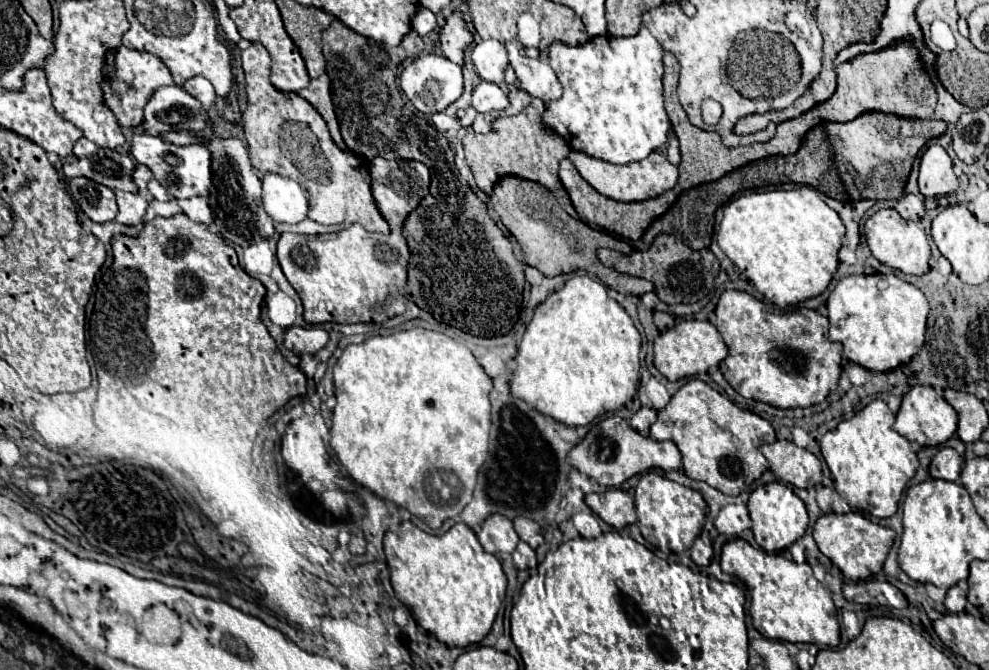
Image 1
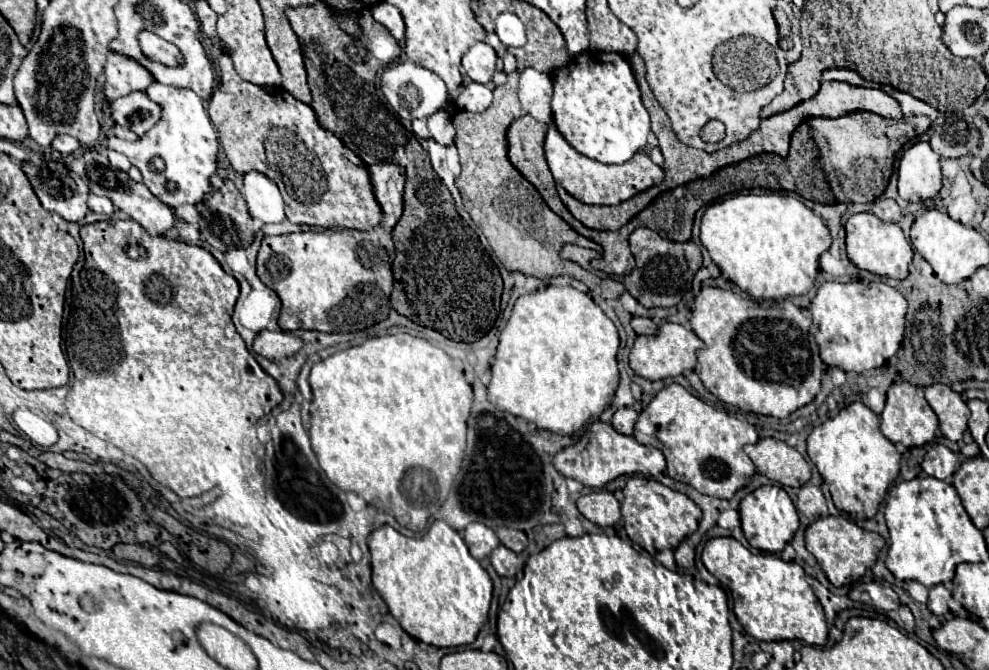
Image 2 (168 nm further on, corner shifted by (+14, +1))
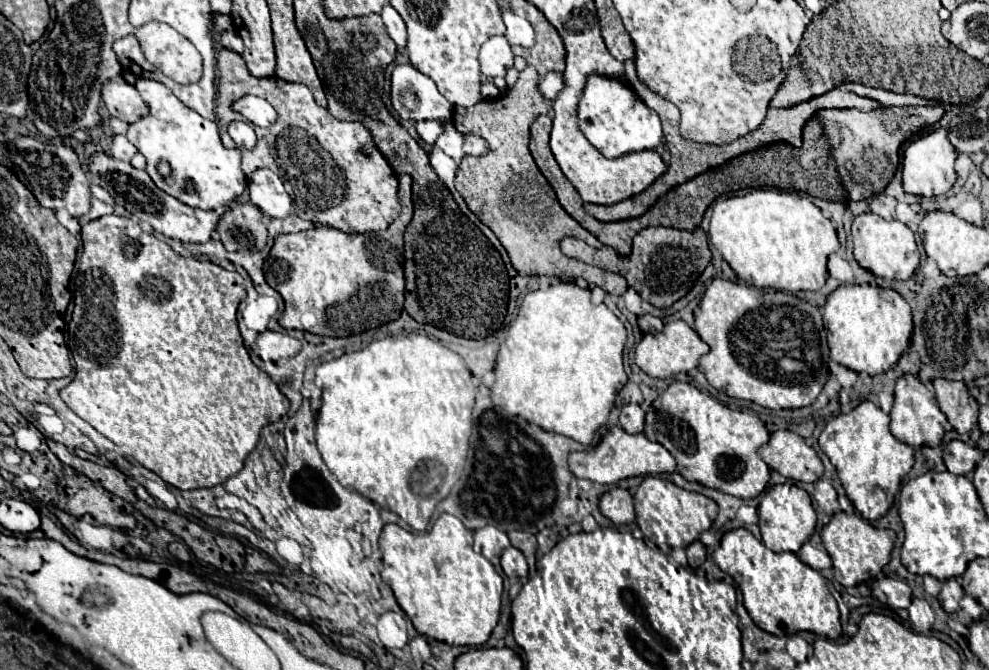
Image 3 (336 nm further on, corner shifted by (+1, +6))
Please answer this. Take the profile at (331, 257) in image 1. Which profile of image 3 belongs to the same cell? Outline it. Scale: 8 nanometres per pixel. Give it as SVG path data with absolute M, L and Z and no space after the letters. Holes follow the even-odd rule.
M313 227L305 233L287 233L275 237L263 271L267 283L279 291L285 301L285 311L279 317L285 329L303 329L325 337L349 337L389 323L403 311L405 277L401 259L389 241L377 233L341 233L335 227Z

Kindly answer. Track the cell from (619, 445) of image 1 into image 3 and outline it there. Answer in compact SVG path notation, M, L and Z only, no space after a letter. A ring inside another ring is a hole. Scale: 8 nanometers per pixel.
M619 425L611 427L603 441L593 447L591 451L573 451L569 453L569 469L575 477L583 477L595 483L613 485L621 479L635 477L635 475L661 475L675 471L675 457L657 441L649 441L643 433L629 435Z

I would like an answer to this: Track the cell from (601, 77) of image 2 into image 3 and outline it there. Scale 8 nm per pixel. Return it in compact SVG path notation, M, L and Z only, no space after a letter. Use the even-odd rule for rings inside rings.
M597 73L587 77L587 85L579 99L579 129L589 143L607 159L617 159L629 153L655 149L663 137L661 119L645 101L631 89L627 81L615 77L601 77Z

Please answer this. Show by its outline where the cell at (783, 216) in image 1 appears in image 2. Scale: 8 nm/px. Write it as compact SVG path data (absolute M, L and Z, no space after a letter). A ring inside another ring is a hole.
M740 194L706 208L700 224L700 242L742 292L752 298L804 296L816 280L818 258L830 248L832 238L810 208L790 194Z

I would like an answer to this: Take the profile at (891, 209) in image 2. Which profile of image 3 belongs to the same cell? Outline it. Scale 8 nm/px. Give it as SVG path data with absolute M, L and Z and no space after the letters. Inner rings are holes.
M881 193L881 195L871 199L871 211L881 215L887 221L895 219L895 207L897 207L897 199L895 197L889 197L889 195Z

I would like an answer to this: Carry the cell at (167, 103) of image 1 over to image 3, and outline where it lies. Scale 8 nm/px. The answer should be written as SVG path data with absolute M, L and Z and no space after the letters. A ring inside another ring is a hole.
M107 81L101 91L101 99L111 113L111 117L117 117L121 121L133 123L145 117L149 113L149 107L145 101L141 101L141 95L133 85L127 85L125 81Z

